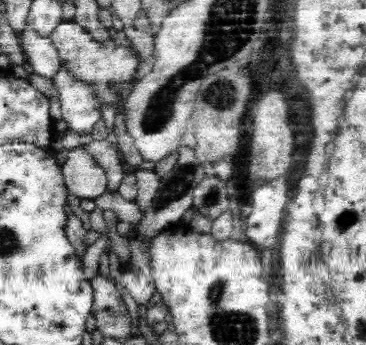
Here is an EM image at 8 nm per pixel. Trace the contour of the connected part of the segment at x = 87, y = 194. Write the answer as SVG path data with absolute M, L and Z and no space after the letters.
M82 145L72 149L61 166L69 194L92 201L107 192L107 176Z

